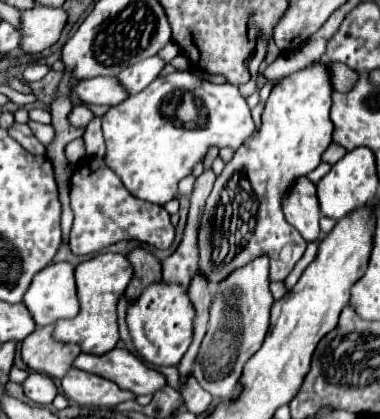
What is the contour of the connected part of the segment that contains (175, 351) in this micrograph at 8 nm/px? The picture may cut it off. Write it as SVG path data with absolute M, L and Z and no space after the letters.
M163 279L149 283L135 299L135 303L127 307L127 327L137 353L147 363L159 367L179 365L181 357L193 341L195 327L195 307L189 299L187 287L181 287L179 283L165 283Z

